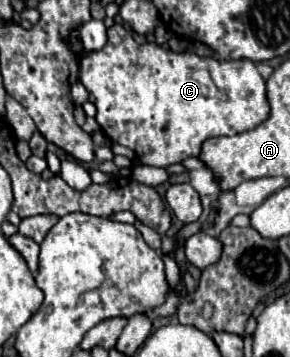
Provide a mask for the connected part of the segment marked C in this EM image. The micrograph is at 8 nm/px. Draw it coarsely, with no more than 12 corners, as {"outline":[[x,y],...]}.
{"outline":[[138,45],[80,57],[118,169],[166,169],[270,115],[250,59]]}

